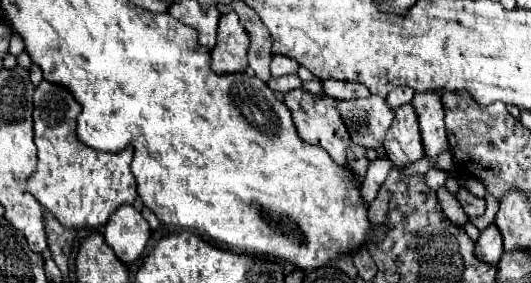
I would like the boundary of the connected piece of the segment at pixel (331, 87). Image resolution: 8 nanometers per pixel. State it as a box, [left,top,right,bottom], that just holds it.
[324,80,354,98]

